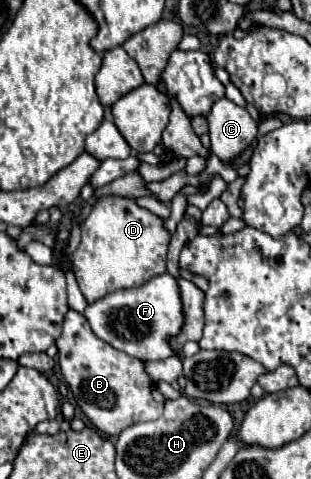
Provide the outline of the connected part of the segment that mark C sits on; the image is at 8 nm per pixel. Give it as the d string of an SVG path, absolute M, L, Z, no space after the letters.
M229 99L215 101L207 121L213 143L211 153L215 153L223 163L229 163L233 157L237 157L257 135L257 125L245 107L239 107Z

